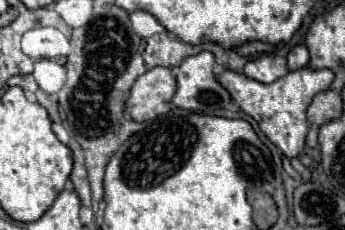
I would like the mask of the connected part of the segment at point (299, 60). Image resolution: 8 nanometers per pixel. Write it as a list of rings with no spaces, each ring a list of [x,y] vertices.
[[[304,45],[292,47],[292,51],[288,53],[288,69],[294,71],[294,69],[306,67],[306,65],[308,65],[308,49]]]

